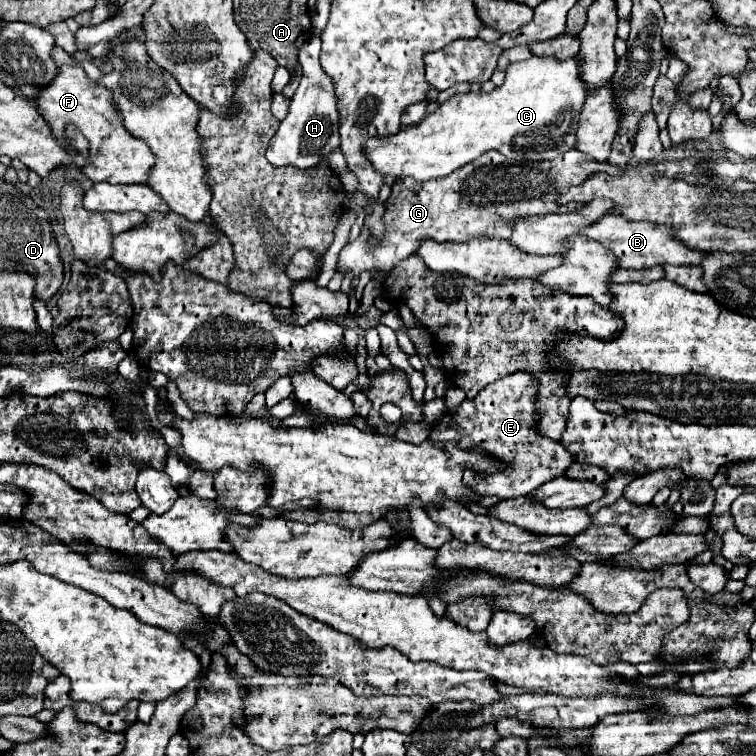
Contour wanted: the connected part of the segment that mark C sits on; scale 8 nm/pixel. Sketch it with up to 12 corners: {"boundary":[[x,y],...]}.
{"boundary":[[575,58],[509,64],[371,138],[383,176],[449,176],[487,150],[551,160],[587,98]]}

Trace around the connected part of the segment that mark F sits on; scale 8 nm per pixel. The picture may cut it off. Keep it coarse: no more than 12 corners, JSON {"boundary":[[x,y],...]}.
{"boundary":[[63,66],[37,108],[61,142],[91,142],[87,178],[147,184],[155,166],[111,90]]}

